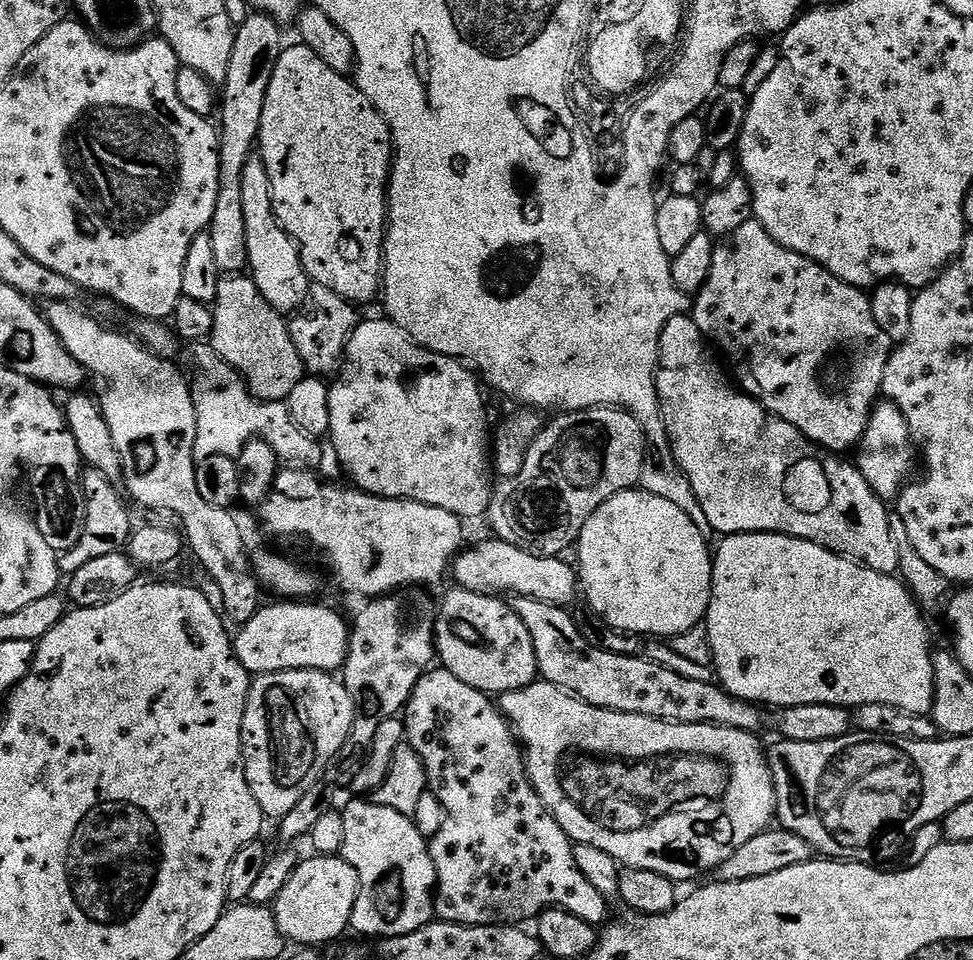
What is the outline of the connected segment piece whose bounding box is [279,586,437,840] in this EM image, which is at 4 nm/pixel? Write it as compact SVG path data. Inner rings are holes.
M412 586L407 590L397 590L369 599L365 603L368 605L357 614L356 621L354 619L351 621L348 657L342 669L342 679L346 690L350 693L352 700L356 704L356 710L359 715L357 715L354 722L352 732L348 735L347 746L340 751L338 759L324 773L324 779L319 784L313 786L306 794L302 794L302 802L298 802L298 806L294 806L294 810L290 810L290 814L286 814L279 821L280 836L282 839L300 840L303 836L305 839L314 830L314 822L318 822L318 818L322 818L322 814L333 811L332 795L339 788L345 788L345 790L351 789L358 770L364 768L366 753L372 747L374 738L382 727L382 722L386 722L386 718L394 718L403 713L404 708L408 704L410 694L414 690L414 686L418 686L418 682L422 679L424 673L433 667L434 661L437 659L437 609L434 607L434 600L432 604L431 598L424 592L427 591Z

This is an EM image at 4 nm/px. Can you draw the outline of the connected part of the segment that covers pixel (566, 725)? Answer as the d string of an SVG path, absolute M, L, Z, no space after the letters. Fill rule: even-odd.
M537 679L535 684L526 686L522 690L514 690L513 692L502 692L498 696L498 707L504 713L504 717L508 723L512 725L512 730L516 734L517 740L522 745L524 754L524 764L528 768L528 777L534 786L534 790L538 794L538 798L542 798L544 805L548 807L549 814L558 822L558 826L562 826L562 830L576 844L585 844L586 846L598 846L598 850L605 857L613 856L616 860L621 860L624 868L637 868L638 870L650 870L654 874L662 874L667 880L673 882L681 882L680 880L696 880L699 876L704 876L707 872L715 873L722 866L722 862L726 862L740 846L746 846L746 842L750 842L750 838L754 838L758 834L767 832L773 827L774 817L776 816L776 790L772 781L772 771L768 768L768 757L766 755L765 745L760 745L760 736L755 732L747 732L746 730L738 730L730 726L722 726L721 724L679 724L673 720L659 720L658 718L650 718L642 714L626 714L625 712L615 712L614 710L606 710L599 708L593 704L588 704L585 700L580 700L572 695L565 688L559 688L553 684L549 684L547 680Z

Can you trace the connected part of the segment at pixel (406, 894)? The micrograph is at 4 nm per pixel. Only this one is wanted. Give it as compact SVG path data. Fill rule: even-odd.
M352 798L342 808L346 822L346 842L344 843L344 861L358 874L360 893L354 902L351 931L360 936L387 938L414 934L422 926L433 923L434 897L436 894L436 867L432 861L429 841L416 829L416 820L411 816L398 814L386 806L378 806L368 798Z

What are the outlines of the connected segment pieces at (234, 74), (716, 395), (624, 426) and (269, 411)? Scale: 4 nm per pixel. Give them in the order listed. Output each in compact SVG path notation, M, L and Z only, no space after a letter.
M249 14L246 22L239 24L234 50L230 54L230 70L218 100L220 189L218 202L214 206L214 218L206 231L210 234L214 258L224 274L240 274L248 267L246 214L242 214L242 170L260 139L262 106L266 106L266 90L270 90L270 78L274 78L274 66L278 66L282 51L280 32L281 25L267 14Z
M691 315L675 316L666 322L666 326L660 335L660 363L656 370L656 389L660 399L660 409L664 415L664 421L668 427L668 437L672 443L672 452L676 456L676 461L682 466L686 478L690 478L690 486L694 486L694 494L698 494L698 502L702 506L706 518L710 522L713 533L721 537L736 536L740 532L780 532L784 536L793 536L814 542L831 552L837 552L840 556L846 556L849 560L857 561L870 570L885 572L888 576L896 576L900 570L900 559L898 558L898 546L894 543L894 534L890 530L890 509L880 495L866 482L866 478L860 473L859 467L855 463L847 464L847 459L836 454L826 454L825 449L819 444L813 444L807 440L794 426L790 426L785 420L780 420L773 416L758 401L745 394L730 379L729 373L719 368L712 361L712 356L708 353L709 345L706 338L698 330L695 320Z
M585 408L583 412L564 412L557 420L552 420L541 427L540 433L536 435L536 441L530 446L530 450L526 454L526 462L522 466L522 470L516 476L509 476L501 479L495 485L492 494L492 504L486 513L486 520L492 523L492 528L499 539L510 542L510 546L518 546L522 550L526 550L535 556L558 556L563 557L564 551L568 547L575 545L582 534L582 526L586 526L586 522L590 518L590 514L594 514L594 510L598 510L598 506L602 506L602 502L606 502L610 498L614 498L614 494L622 494L623 492L631 492L639 485L642 478L642 466L645 460L650 456L650 445L648 438L644 434L644 428L640 423L622 408Z
M198 342L191 348L193 348L192 358L199 369L196 376L193 375L191 381L195 408L194 456L197 463L216 456L239 459L246 442L259 438L270 445L276 457L285 465L296 465L309 470L318 469L319 475L328 482L336 482L341 479L342 469L338 458L338 450L330 442L321 443L317 437L306 434L306 430L302 430L298 426L298 422L294 422L294 418L290 418L287 403L278 400L260 400L248 388L241 378L240 372L230 367L212 348L211 343Z

